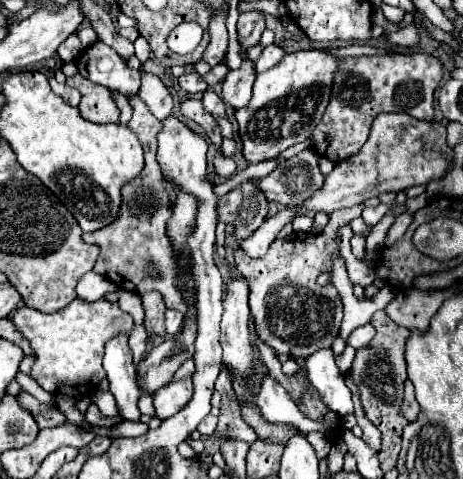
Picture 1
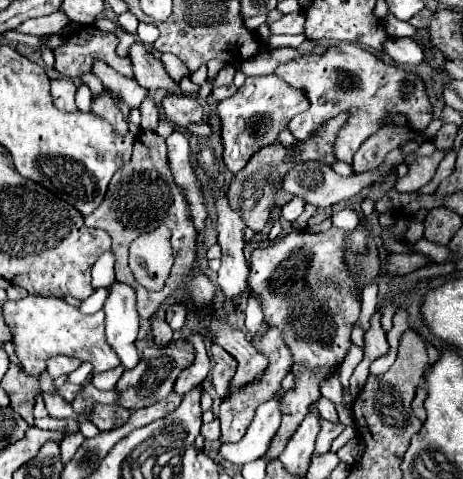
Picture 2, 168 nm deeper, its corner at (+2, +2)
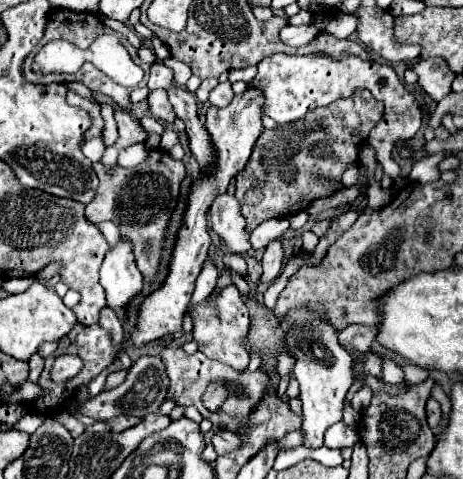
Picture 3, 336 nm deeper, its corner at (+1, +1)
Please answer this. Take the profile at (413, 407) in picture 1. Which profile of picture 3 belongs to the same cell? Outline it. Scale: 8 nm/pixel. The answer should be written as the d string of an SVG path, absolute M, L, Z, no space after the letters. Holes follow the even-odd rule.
M429 398L429 402L427 402L427 420L429 420L429 428L435 432L439 426L439 420L441 420L441 408L435 398Z

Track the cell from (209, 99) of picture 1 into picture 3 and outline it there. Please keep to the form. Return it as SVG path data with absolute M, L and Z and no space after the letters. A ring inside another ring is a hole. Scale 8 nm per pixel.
M167 56L167 58L161 60L161 62L173 70L173 82L175 82L177 86L185 86L185 84L187 84L187 80L189 80L189 76L191 76L191 70L189 70L187 64L177 62L177 60L171 58L171 56Z

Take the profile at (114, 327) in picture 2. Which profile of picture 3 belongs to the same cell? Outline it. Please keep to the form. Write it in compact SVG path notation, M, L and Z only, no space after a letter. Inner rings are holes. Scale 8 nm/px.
M119 236L119 242L105 254L101 286L107 292L107 306L117 312L119 320L123 320L127 302L143 288L143 276L133 258L133 244L123 236Z

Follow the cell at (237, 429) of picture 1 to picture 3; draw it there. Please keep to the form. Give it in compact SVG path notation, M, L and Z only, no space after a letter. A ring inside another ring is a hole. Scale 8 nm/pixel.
M235 284L225 286L219 294L215 304L209 304L209 298L205 298L199 306L191 308L193 318L193 340L199 344L199 350L215 358L223 364L229 364L233 370L245 370L249 364L249 352L247 352L247 332L249 332L249 312L247 306L241 300L241 294Z

